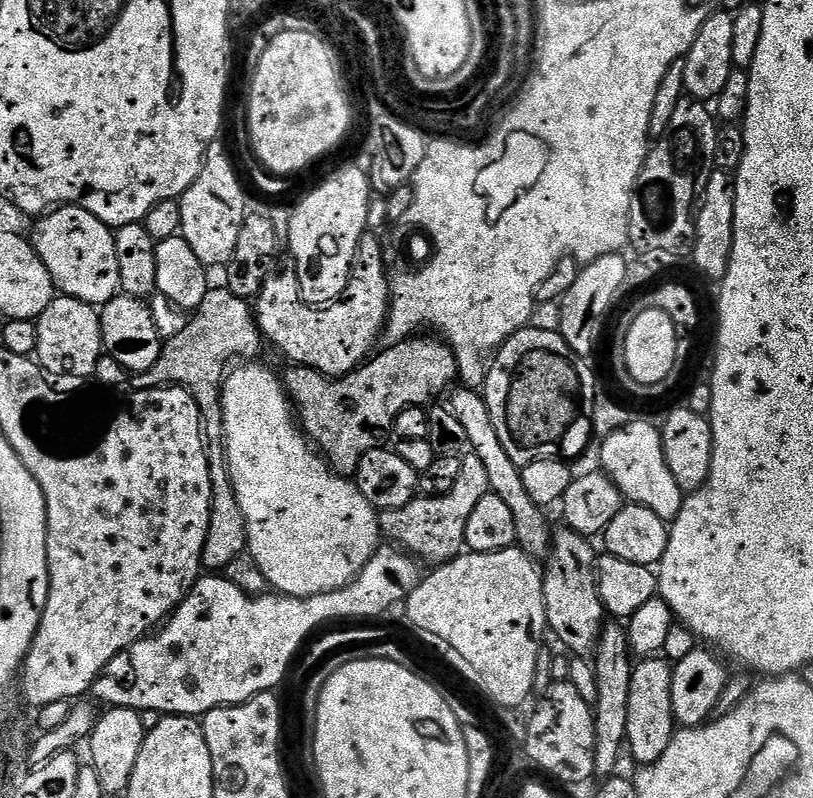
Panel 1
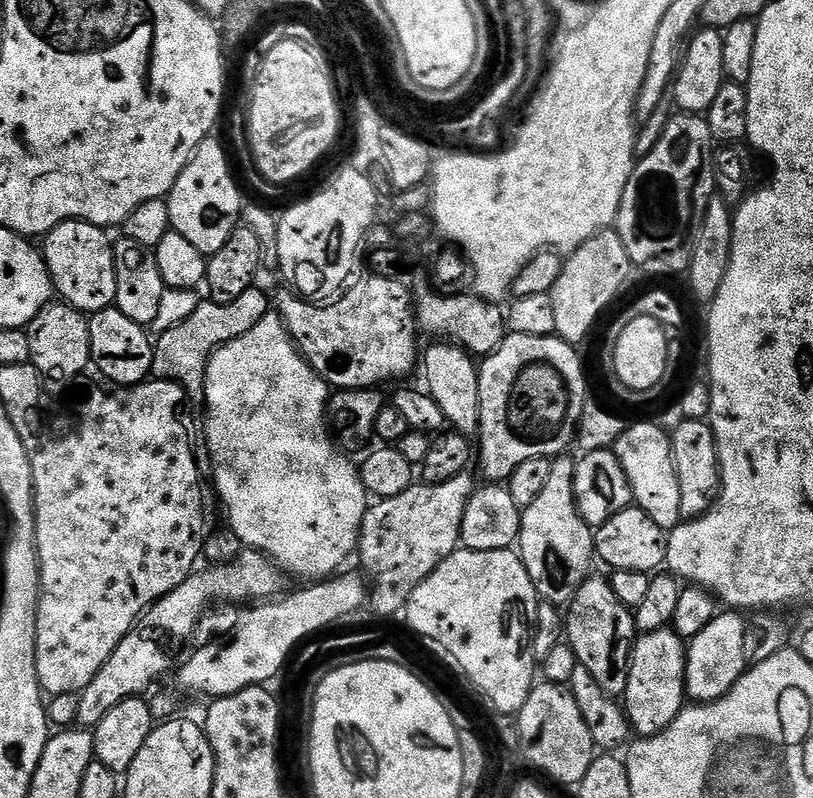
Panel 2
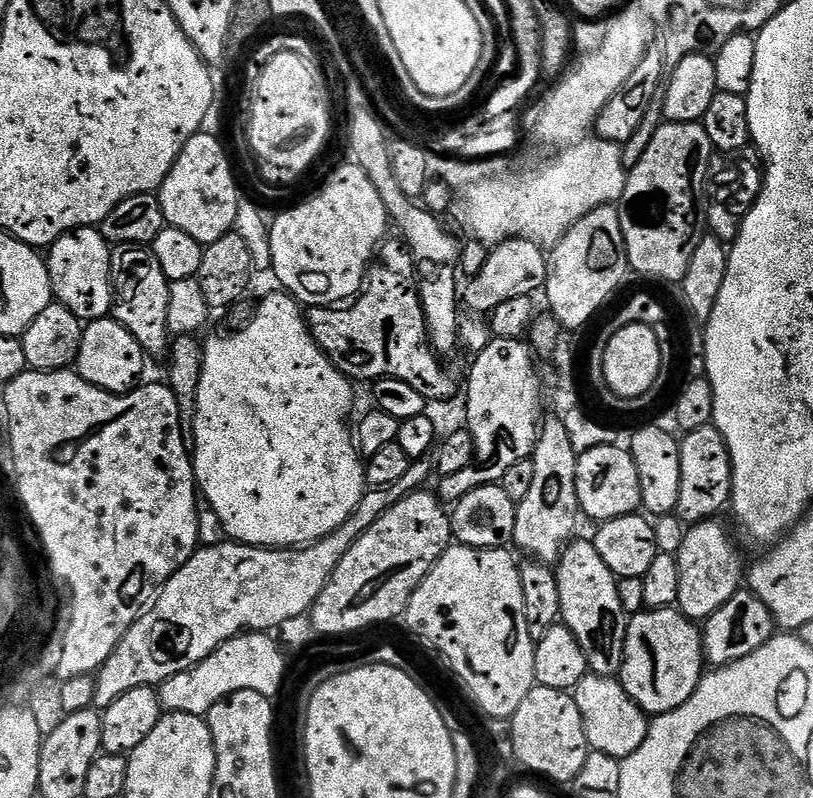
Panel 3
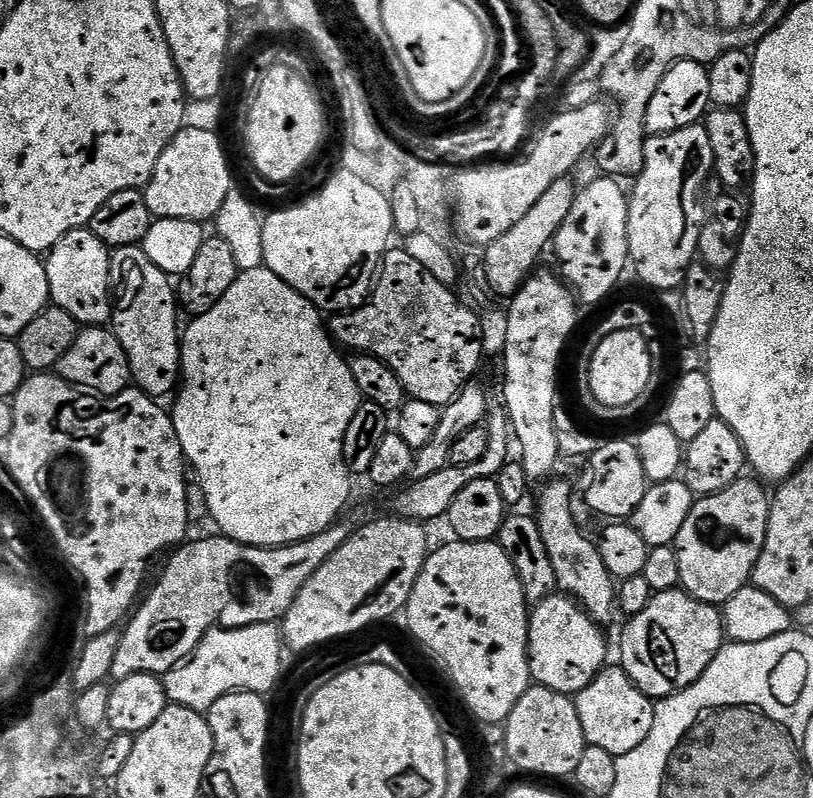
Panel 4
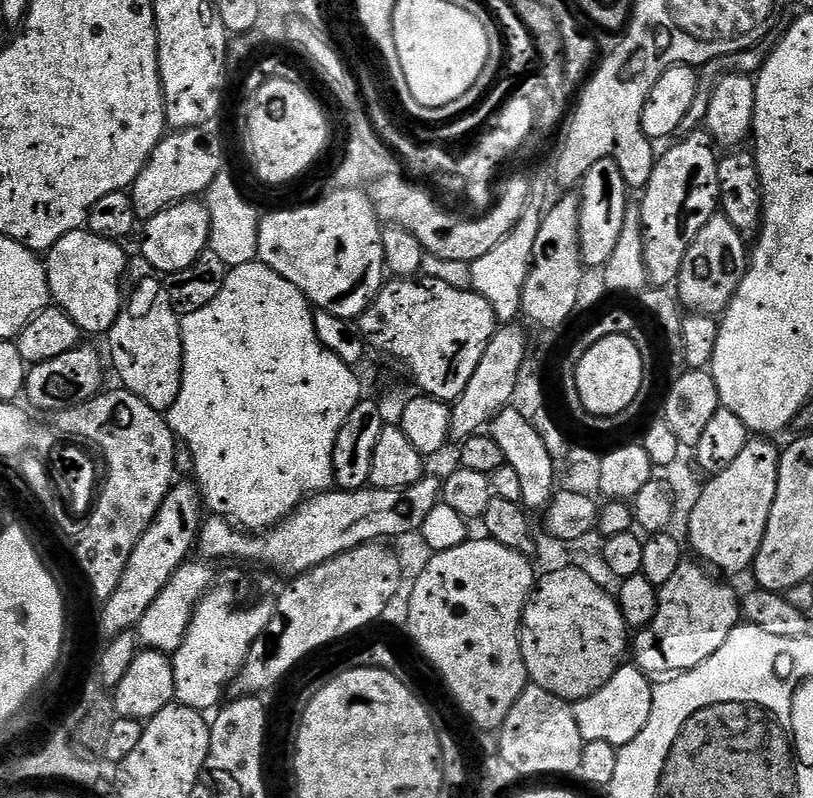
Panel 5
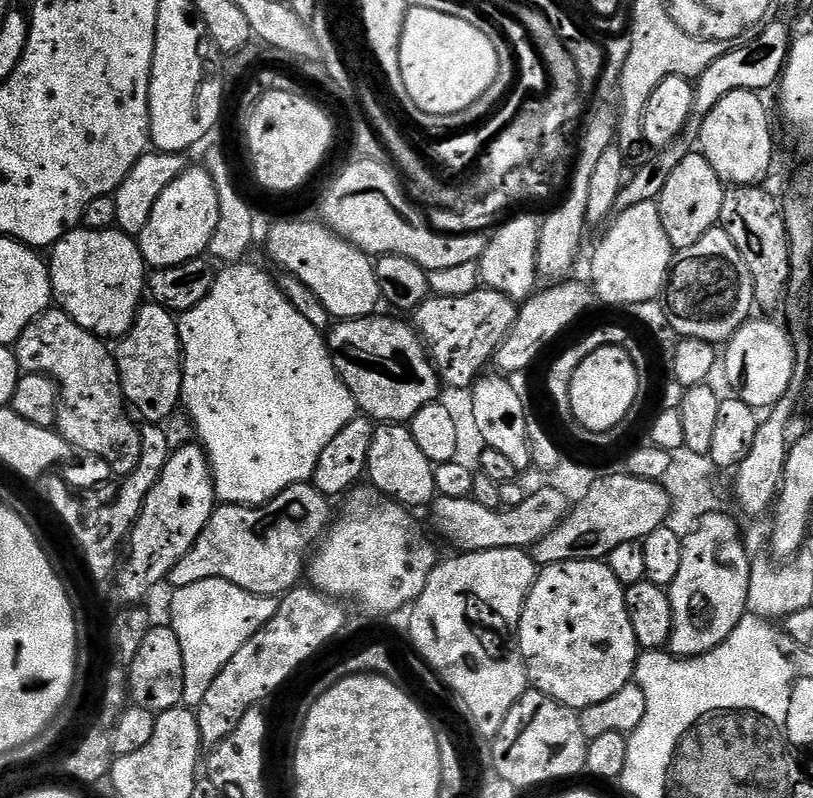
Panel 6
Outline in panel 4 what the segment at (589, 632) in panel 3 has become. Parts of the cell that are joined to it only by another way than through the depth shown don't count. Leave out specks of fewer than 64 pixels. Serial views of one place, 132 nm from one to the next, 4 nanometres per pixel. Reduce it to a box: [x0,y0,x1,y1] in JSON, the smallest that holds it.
[534,478,618,626]

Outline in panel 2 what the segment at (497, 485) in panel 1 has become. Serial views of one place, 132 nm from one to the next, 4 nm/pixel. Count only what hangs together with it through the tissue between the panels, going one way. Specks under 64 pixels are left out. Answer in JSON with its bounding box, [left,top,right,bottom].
[422,342,480,438]

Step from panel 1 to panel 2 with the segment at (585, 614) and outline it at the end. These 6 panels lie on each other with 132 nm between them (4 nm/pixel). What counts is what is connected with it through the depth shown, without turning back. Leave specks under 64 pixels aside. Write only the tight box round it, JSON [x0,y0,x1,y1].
[520,454,597,606]

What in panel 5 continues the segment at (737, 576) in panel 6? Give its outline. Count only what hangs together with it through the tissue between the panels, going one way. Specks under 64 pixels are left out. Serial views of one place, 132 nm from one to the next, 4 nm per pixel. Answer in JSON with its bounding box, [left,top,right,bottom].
[630,562,742,678]

